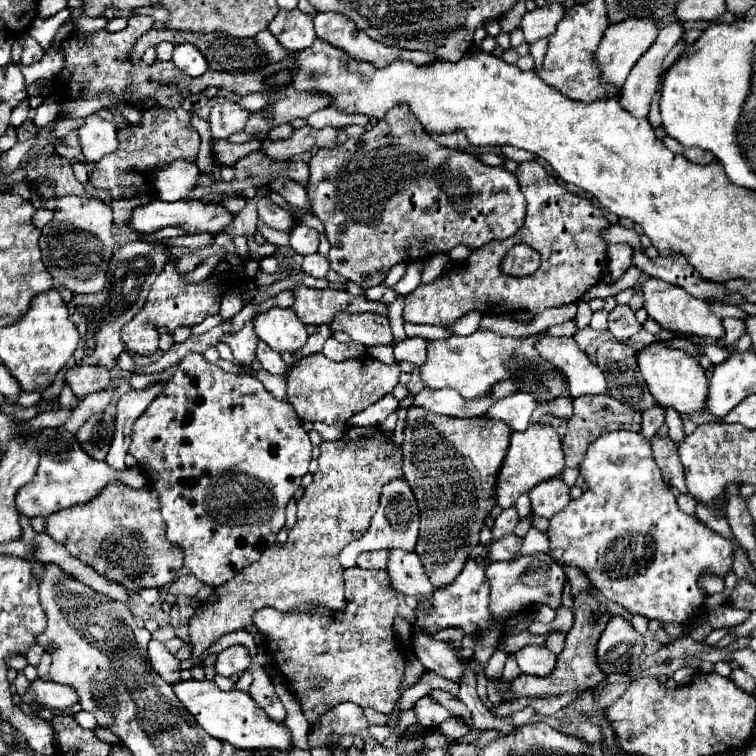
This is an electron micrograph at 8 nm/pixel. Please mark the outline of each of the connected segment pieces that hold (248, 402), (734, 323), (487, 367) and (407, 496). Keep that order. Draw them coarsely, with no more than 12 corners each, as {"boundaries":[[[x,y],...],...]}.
{"boundaries":[[[200,353],[136,419],[166,539],[218,587],[312,461],[288,401]],[[724,319],[720,347],[738,341],[746,327],[740,319]],[[492,331],[426,341],[428,389],[486,395],[550,367],[532,337]],[[406,479],[386,483],[368,531],[344,547],[414,551],[420,511]]]}

